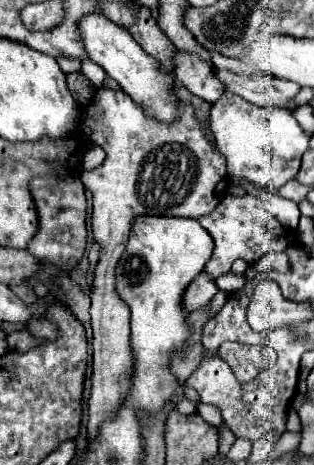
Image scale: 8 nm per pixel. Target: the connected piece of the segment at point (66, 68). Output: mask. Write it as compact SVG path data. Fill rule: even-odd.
M60 57L57 62L65 74L80 72L81 70L82 62L78 59Z

